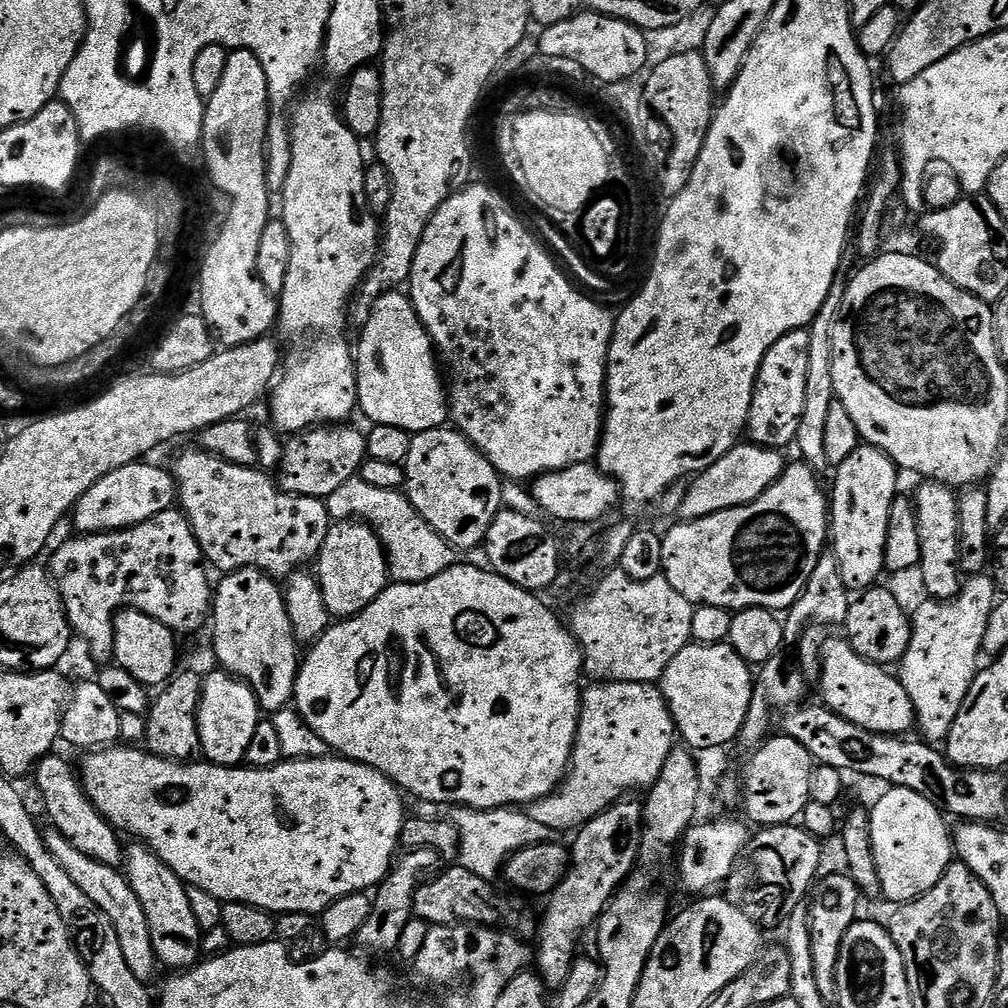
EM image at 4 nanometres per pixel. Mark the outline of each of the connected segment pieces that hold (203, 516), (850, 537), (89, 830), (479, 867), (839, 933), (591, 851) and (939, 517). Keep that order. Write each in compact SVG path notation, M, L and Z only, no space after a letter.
M199 446L186 449L185 452L177 458L176 465L171 465L170 471L175 477L178 489L179 511L183 512L186 519L188 519L188 524L192 528L193 534L196 536L196 541L200 547L203 559L207 561L209 565L212 563L213 566L217 568L217 573L227 574L230 572L237 572L243 568L257 568L273 578L287 578L291 576L293 572L308 566L308 563L311 565L313 561L319 557L320 551L322 550L322 542L326 542L326 534L330 527L328 505L323 499L314 496L295 496L289 492L284 492L278 487L277 481L273 479L273 477L272 480L268 477L271 475L269 475L267 471L261 470L256 466L247 468L246 466L231 464L222 458L218 458L214 454L205 452L204 449Z
M862 446L835 469L836 485L830 488L830 551L836 556L842 582L853 593L859 594L875 585L880 575L885 575L884 551L888 537L888 523L892 503L898 498L896 475L898 469L893 460L882 450Z
M49 754L36 765L36 788L44 799L44 808L48 811L48 824L56 828L70 846L86 854L86 858L94 858L98 862L104 862L106 866L120 868L122 864L121 837L117 829L113 828L108 820L94 806L94 802L86 794L81 777L72 769L68 760L63 760L57 754Z
M516 806L507 808L462 808L451 809L450 821L460 835L459 867L478 874L478 878L492 882L501 875L504 864L518 850L535 844L557 843L558 834L550 826L541 826L528 816L527 811Z
M832 872L829 876L821 875L810 896L814 974L818 978L818 990L822 990L822 998L826 1001L831 1001L836 995L836 971L838 954L842 950L842 938L846 938L846 930L850 930L850 926L856 923L858 919L856 911L860 908L860 900L862 901L862 893L851 876L840 872Z
M625 798L618 804L612 804L602 814L598 814L589 824L575 833L576 841L570 844L570 863L564 881L547 897L548 913L542 916L542 929L539 931L540 952L535 953L534 964L538 975L544 982L545 989L559 990L570 978L572 963L578 959L576 943L584 936L588 927L595 925L604 915L609 902L616 895L617 888L632 875L638 864L640 855L640 827L644 825L644 813L639 803L635 804L632 798Z
M935 482L921 483L921 488L914 495L916 521L918 522L918 542L922 546L922 554L918 567L929 597L934 600L955 600L960 593L962 573L957 567L957 550L960 529L960 508L956 505L957 493L947 484Z

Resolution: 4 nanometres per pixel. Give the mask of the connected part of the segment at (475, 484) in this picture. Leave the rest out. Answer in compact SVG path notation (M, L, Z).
M445 426L415 433L403 466L408 501L424 521L457 550L481 547L490 522L505 503L502 477L488 457L455 427Z

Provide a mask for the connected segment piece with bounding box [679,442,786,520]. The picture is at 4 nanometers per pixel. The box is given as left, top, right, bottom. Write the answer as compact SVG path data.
M755 442L737 443L718 462L714 462L691 481L684 504L679 515L684 520L701 520L722 510L746 506L759 498L776 479L784 473L786 467L785 453L774 448L765 448Z

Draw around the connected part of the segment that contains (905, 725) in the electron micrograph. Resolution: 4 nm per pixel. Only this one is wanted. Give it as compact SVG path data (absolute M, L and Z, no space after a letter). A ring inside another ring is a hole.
M847 639L832 640L824 648L824 665L820 668L820 692L824 695L823 703L834 714L854 722L871 732L880 732L884 736L900 736L908 734L912 726L917 723L918 713L912 705L911 698L900 684L895 675L892 676L887 667L871 664L866 658L862 658L848 645Z

